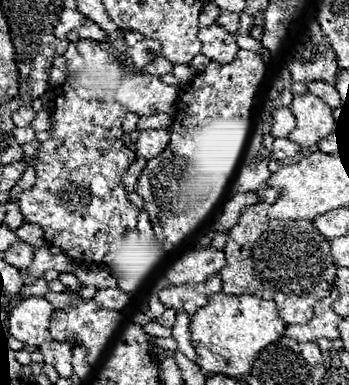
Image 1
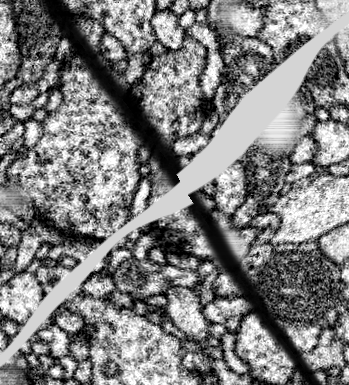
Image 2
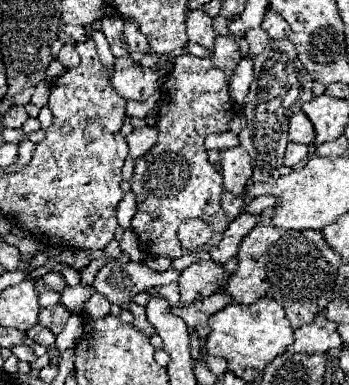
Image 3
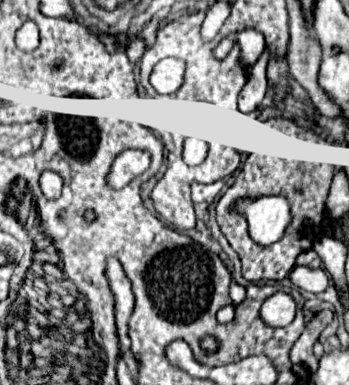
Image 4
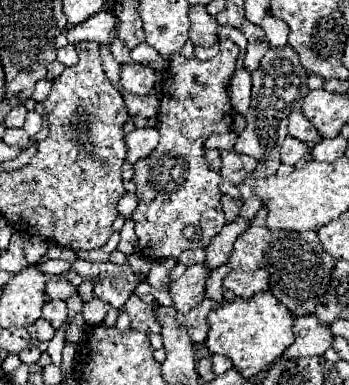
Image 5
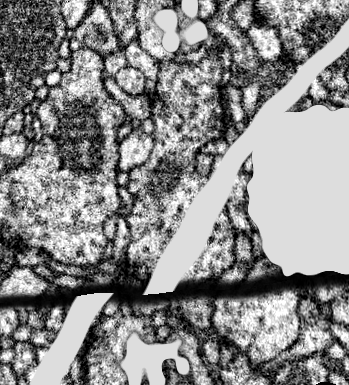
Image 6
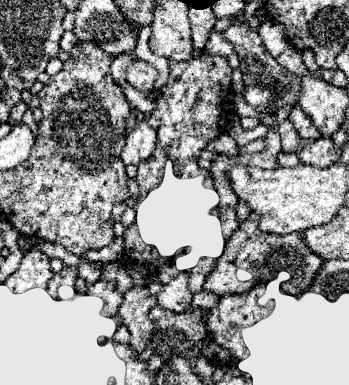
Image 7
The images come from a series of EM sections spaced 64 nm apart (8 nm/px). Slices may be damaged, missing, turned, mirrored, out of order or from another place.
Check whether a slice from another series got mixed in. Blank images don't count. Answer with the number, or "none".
4

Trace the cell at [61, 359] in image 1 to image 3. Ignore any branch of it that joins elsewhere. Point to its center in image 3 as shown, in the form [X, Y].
[42, 335]

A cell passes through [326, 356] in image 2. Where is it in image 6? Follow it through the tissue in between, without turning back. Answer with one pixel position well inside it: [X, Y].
[315, 335]

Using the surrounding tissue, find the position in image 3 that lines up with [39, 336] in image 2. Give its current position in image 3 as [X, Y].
[27, 338]

